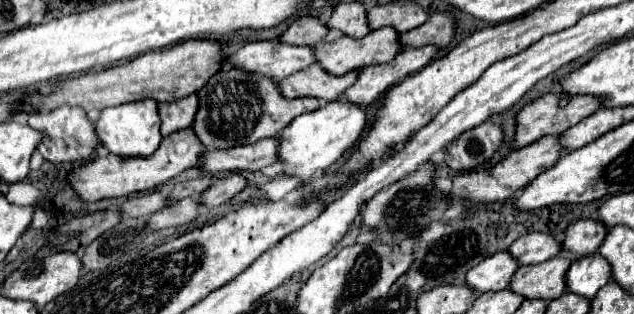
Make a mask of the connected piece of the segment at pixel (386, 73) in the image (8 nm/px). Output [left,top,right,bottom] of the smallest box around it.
[345,46,439,106]

